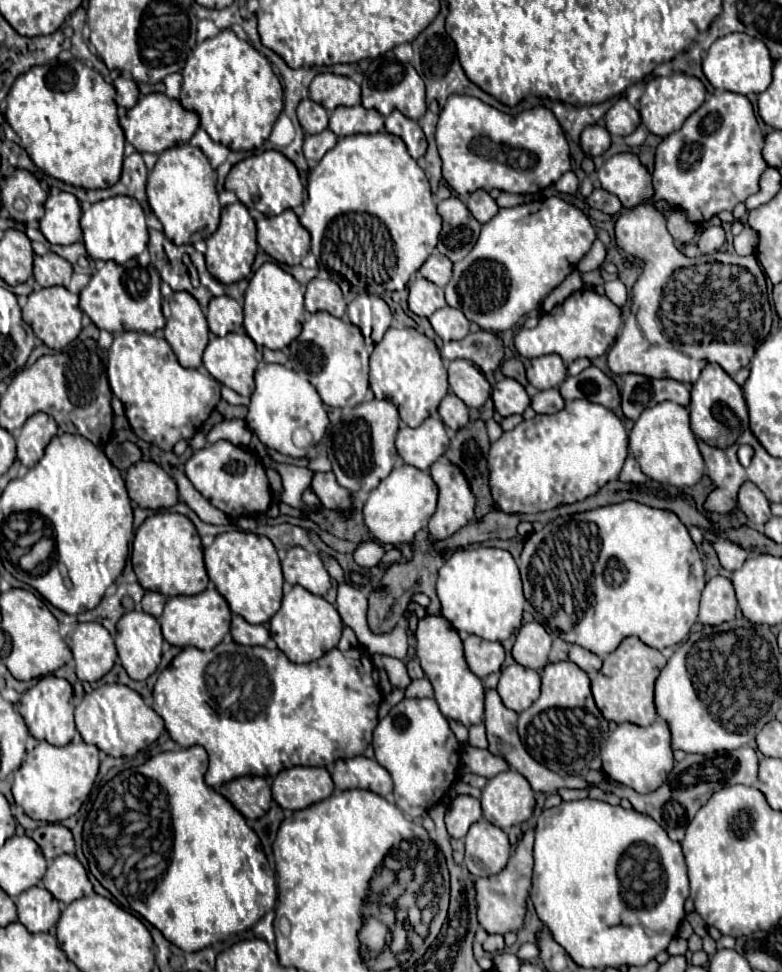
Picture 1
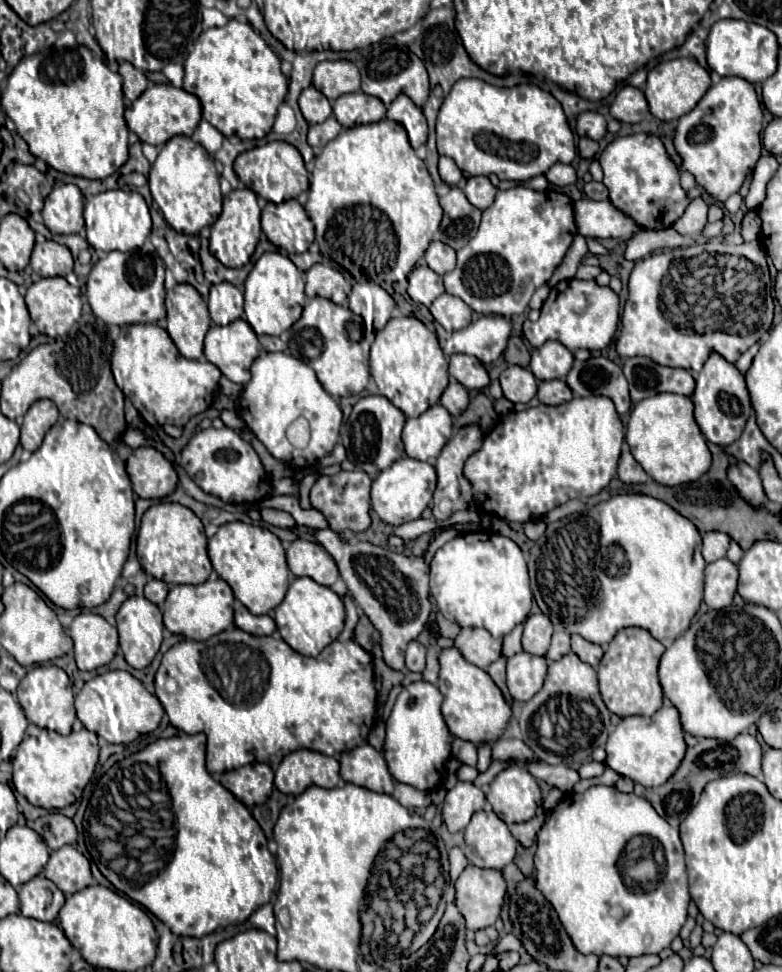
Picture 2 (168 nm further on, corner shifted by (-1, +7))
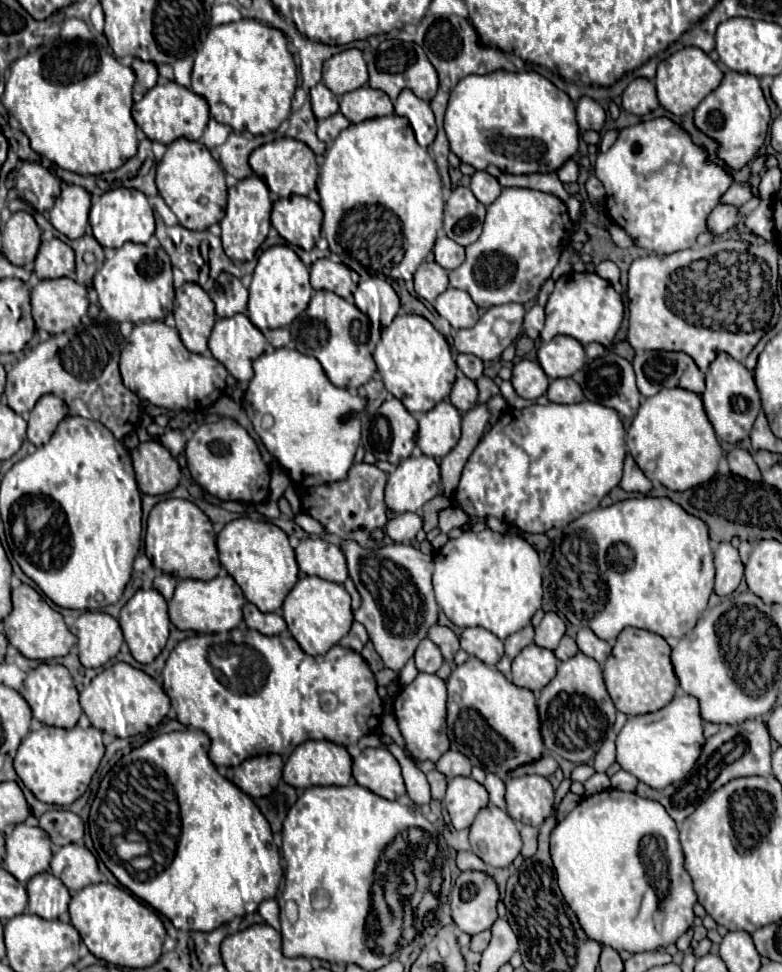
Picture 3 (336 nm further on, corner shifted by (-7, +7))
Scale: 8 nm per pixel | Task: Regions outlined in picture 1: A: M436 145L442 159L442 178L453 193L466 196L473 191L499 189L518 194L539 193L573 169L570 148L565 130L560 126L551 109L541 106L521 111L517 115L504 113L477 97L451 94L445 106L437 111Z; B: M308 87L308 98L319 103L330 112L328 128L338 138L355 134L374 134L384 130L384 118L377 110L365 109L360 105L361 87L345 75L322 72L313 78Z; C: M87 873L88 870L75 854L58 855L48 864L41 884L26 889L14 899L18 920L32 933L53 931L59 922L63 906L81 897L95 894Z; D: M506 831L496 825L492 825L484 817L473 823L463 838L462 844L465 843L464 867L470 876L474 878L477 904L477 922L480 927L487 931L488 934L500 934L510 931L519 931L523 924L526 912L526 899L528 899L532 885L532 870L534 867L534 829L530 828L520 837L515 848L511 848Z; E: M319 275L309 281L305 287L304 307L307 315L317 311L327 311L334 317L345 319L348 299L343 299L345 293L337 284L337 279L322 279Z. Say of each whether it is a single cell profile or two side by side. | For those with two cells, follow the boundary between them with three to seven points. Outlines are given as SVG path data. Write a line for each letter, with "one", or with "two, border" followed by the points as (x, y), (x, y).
A: one
B: two, border (359, 104), (350, 106), (339, 105), (330, 112)
C: two, border (40, 884), (51, 895), (63, 905)
D: two, border (512, 849), (506, 864), (499, 871), (495, 874), (474, 878)
E: one

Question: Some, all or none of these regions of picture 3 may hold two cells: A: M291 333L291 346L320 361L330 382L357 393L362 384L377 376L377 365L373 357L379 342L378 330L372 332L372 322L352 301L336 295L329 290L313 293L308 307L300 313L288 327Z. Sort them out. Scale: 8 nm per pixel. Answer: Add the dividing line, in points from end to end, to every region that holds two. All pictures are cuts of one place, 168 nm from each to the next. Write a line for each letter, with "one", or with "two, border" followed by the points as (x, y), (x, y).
A: one

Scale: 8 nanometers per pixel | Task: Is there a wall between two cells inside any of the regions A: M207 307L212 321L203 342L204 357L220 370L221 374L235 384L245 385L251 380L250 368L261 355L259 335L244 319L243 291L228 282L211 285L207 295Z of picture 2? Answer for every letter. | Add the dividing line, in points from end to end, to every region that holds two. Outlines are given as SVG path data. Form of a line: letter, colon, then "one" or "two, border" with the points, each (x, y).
A: two, border (243, 318), (234, 319), (226, 325), (212, 324)

